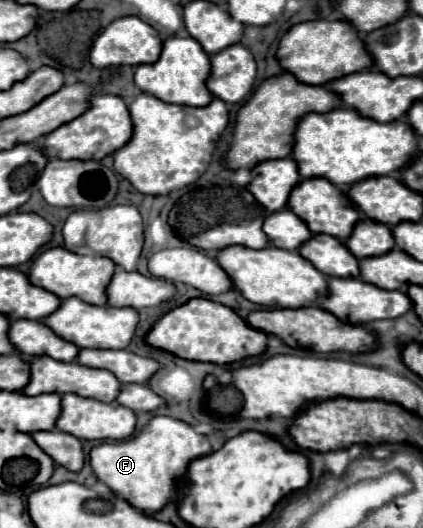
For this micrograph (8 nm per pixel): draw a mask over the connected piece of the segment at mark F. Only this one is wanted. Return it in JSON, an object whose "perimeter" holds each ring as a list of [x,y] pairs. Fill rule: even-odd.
{"perimeter":[[[158,415],[158,417],[152,417],[150,423],[138,435],[134,435],[130,439],[116,441],[116,443],[100,443],[100,445],[92,447],[90,467],[92,467],[94,475],[98,477],[98,481],[108,485],[116,495],[126,499],[132,507],[136,507],[140,511],[160,511],[166,505],[166,501],[176,493],[176,483],[182,481],[182,477],[186,475],[186,467],[190,465],[190,461],[198,459],[202,455],[208,455],[210,451],[212,451],[212,447],[210,447],[210,441],[206,435],[196,433],[184,421]]]}

